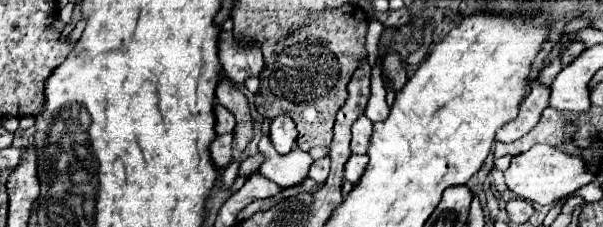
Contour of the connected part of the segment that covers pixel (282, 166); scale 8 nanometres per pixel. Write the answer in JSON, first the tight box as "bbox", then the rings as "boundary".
{"bbox":[259,136,315,188],"boundary":[[[261,136],[259,152],[263,154],[263,162],[259,172],[269,180],[277,182],[281,188],[291,188],[307,178],[311,164],[315,162],[307,152],[295,148],[287,156],[279,156],[269,140],[269,136]]]}

